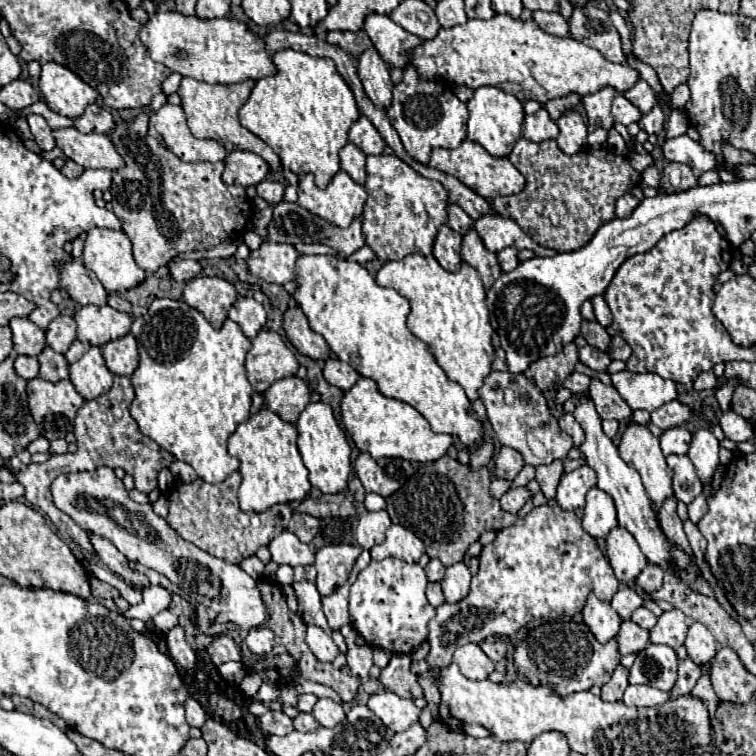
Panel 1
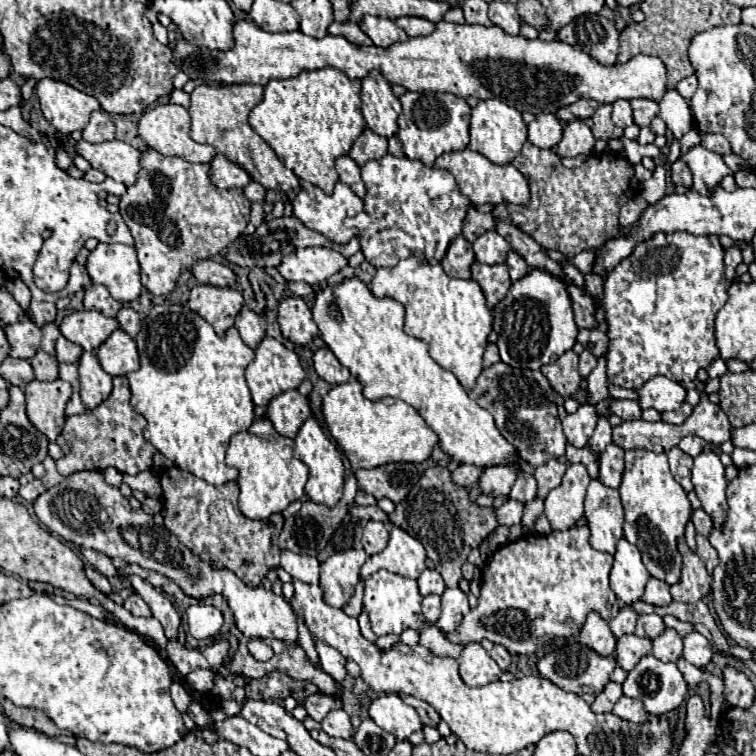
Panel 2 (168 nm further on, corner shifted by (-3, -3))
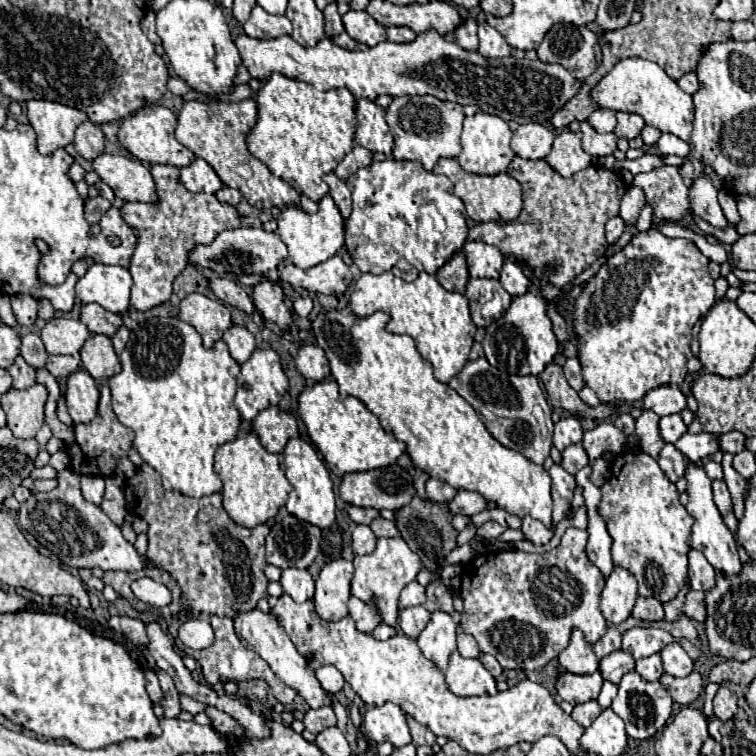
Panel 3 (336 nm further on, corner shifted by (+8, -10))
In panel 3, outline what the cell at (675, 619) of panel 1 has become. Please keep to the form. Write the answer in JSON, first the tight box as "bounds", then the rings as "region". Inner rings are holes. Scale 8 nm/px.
{"bounds":[636,654,664,680],"region":[[[652,654],[652,656],[636,660],[636,672],[640,672],[640,676],[644,676],[644,680],[658,680],[664,674],[662,656]]]}

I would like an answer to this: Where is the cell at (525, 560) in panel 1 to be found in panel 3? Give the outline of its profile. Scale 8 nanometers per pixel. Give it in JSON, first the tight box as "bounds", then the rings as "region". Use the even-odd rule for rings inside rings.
{"bounds":[460,528,606,670],"region":[[[568,528],[560,544],[550,552],[538,554],[520,550],[500,550],[480,554],[464,566],[460,574],[462,578],[460,596],[464,600],[460,626],[466,634],[474,636],[480,650],[492,654],[502,668],[536,670],[546,666],[568,646],[570,632],[574,628],[580,628],[590,644],[594,644],[606,632],[606,620],[600,612],[600,592],[604,588],[604,576],[588,560],[584,552],[586,538],[588,538],[586,530]]]}

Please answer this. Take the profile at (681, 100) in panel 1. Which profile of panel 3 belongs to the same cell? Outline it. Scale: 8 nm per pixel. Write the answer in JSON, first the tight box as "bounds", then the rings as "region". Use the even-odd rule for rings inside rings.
{"bounds":[678,72,698,94],"region":[[[694,72],[690,74],[684,74],[680,80],[678,80],[678,86],[686,92],[686,94],[694,94],[698,90],[698,78]]]}

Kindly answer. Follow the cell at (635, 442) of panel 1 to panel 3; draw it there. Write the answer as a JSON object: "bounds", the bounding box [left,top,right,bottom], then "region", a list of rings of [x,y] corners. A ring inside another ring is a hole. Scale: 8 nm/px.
{"bounds":[600,452,692,602],"region":[[[624,452],[612,460],[610,466],[610,480],[600,488],[602,490],[602,502],[600,502],[600,514],[606,518],[608,532],[612,536],[612,560],[614,564],[628,568],[634,578],[638,580],[638,594],[640,596],[654,596],[660,602],[672,600],[678,590],[684,586],[688,578],[688,538],[692,528],[692,516],[686,512],[686,508],[678,500],[676,486],[660,472],[660,466],[656,460],[644,452]]]}

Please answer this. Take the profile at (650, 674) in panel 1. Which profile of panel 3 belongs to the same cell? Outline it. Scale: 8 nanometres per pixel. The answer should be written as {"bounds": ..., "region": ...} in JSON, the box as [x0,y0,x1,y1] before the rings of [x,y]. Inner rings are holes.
{"bounds":[612,670,672,740],"region":[[[636,670],[634,672],[628,672],[622,676],[622,682],[618,684],[618,694],[616,698],[612,700],[612,710],[624,720],[626,724],[626,732],[630,738],[636,738],[636,740],[644,740],[644,738],[650,738],[654,736],[658,730],[664,728],[666,720],[670,718],[672,714],[672,698],[668,694],[668,690],[658,682],[646,682]]]}

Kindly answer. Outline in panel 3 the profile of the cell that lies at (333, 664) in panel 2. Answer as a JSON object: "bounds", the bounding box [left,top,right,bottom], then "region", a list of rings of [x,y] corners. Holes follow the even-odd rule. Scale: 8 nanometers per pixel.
{"bounds":[316,666,344,694],"region":[[[322,666],[316,670],[316,678],[320,682],[320,686],[332,694],[340,692],[344,686],[344,676],[334,668],[334,666]]]}

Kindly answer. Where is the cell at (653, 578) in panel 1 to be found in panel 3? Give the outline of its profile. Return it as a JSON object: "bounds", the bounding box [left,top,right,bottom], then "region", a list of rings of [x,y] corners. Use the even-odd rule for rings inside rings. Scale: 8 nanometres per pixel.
{"bounds":[632,596,664,620],"region":[[[638,596],[636,604],[634,604],[634,610],[632,610],[632,616],[634,618],[640,618],[640,620],[662,620],[664,618],[664,610],[662,610],[662,602],[656,600],[656,598],[642,598]]]}

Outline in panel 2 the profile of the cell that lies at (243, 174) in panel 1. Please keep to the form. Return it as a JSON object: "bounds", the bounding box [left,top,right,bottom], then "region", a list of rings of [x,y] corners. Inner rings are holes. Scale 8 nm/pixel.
{"bounds":[211,155,251,189],"region":[[[215,155],[211,161],[211,181],[217,189],[229,189],[229,187],[245,187],[251,177],[235,163],[225,159],[223,155]]]}

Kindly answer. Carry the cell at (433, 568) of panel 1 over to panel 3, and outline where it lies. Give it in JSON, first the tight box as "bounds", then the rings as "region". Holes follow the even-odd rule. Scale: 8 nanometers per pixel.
{"bounds":[398,582,426,610],"region":[[[410,582],[404,586],[402,594],[400,594],[400,602],[398,602],[398,608],[404,610],[408,606],[418,606],[418,604],[424,604],[426,600],[426,594],[424,594],[424,586],[420,586],[418,582]]]}

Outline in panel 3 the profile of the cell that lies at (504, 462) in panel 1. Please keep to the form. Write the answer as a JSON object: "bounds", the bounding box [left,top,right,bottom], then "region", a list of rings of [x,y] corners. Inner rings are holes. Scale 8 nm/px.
{"bounds":[448,490,488,516],"region":[[[458,490],[458,494],[454,496],[454,500],[448,504],[448,510],[450,510],[452,514],[464,512],[464,514],[472,516],[472,514],[482,512],[486,506],[488,506],[488,500],[486,500],[484,496],[480,496],[478,492]]]}

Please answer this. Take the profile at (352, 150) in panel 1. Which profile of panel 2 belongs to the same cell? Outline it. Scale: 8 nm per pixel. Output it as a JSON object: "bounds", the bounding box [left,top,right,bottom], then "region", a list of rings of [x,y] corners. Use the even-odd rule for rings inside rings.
{"bounds":[335,155,365,197],"region":[[[343,155],[335,161],[335,169],[339,173],[339,179],[351,187],[351,191],[357,195],[357,197],[365,197],[365,185],[361,181],[361,169],[359,165],[349,157],[349,155]]]}

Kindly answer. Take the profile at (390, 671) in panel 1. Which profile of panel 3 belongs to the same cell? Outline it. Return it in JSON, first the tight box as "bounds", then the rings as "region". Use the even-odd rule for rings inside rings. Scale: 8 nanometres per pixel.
{"bounds":[408,716,436,746],"region":[[[408,716],[408,726],[410,726],[410,734],[412,734],[412,744],[416,744],[416,746],[422,746],[422,744],[432,746],[436,742],[436,736],[426,726],[416,722],[412,716]]]}

